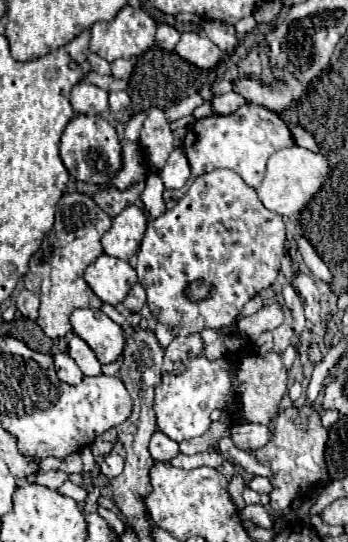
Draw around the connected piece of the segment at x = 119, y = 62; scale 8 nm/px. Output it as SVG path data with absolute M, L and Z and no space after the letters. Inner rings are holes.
M116 59L112 61L112 75L116 79L128 79L130 73L132 73L132 61L130 59Z

